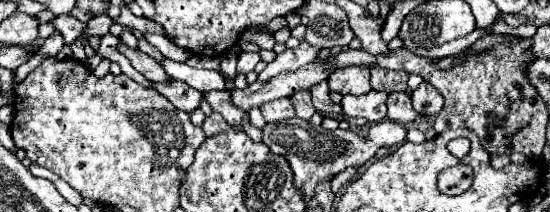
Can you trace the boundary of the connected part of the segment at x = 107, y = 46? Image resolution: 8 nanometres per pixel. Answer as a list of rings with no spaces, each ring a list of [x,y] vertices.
[[[110,33],[102,36],[97,52],[94,54],[94,56],[92,56],[92,58],[87,59],[86,61],[88,68],[93,71],[103,58],[107,58],[111,62],[118,63],[122,73],[132,78],[135,82],[138,82],[144,87],[152,88],[153,83],[136,71],[130,64],[129,60],[119,52],[117,49],[118,41],[118,37]]]

